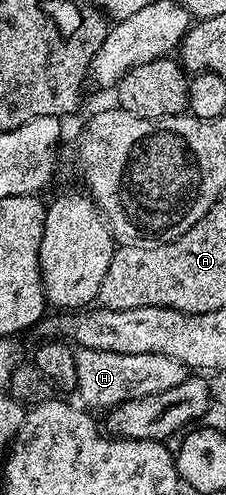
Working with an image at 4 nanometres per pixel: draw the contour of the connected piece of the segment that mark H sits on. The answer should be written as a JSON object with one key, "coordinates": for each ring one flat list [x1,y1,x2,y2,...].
{"coordinates":[[78,348,76,396,89,401,88,408,108,411,119,403,146,397,175,387,189,376,189,370,181,361,165,355,119,355,111,351,95,351]]}

